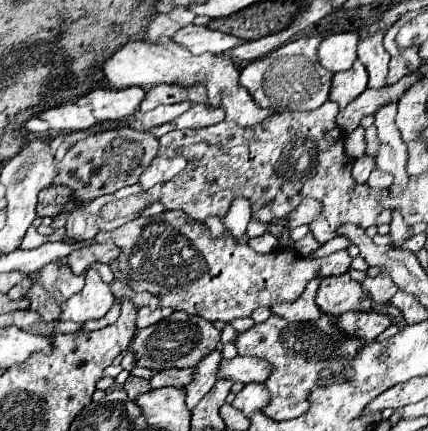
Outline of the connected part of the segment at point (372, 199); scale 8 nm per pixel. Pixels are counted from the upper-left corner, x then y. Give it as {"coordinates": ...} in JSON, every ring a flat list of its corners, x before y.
{"coordinates":[[334,101,324,103,322,107,314,111,286,111,286,113,274,113,266,121,254,125,254,127,238,127,232,121,222,121,218,125,210,125,204,129,188,129,180,133,174,141,174,133,160,137,160,155,164,149,176,149,178,155,188,159,188,165,184,171,180,171,172,181,168,181,162,187,160,203,168,209,180,209,188,213,194,221,204,223,208,217,226,217,228,207,236,197,246,197,250,201,252,217,258,218,264,223,272,223,273,219,283,219,294,210,303,197,312,197,322,203,324,211,318,215,318,219,310,225,312,235,318,243,326,243,332,237,338,237,338,229,342,225,358,225,362,229,368,229,372,225,382,225,392,221,392,211,382,205,382,199,386,197,386,191,370,191,368,185,358,185,352,175,352,163,344,153,344,135,336,125,338,105]]}

